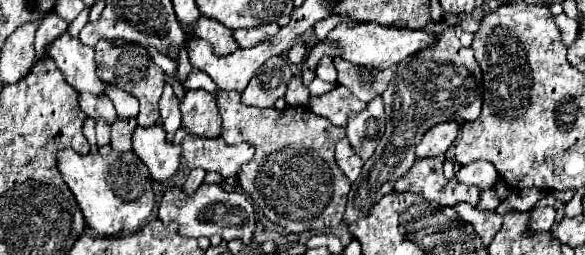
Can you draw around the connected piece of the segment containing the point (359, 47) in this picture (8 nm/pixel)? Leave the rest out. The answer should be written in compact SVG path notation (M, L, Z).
M347 21L347 23L337 25L333 31L329 31L329 35L311 49L307 61L301 67L301 81L305 85L311 83L311 79L315 77L315 65L319 63L319 59L323 55L329 55L329 57L343 55L343 59L347 59L355 65L371 65L371 67L377 67L377 69L387 69L387 67L397 65L403 59L407 59L407 57L411 57L411 55L415 55L423 49L433 49L437 39L439 37L435 33L427 33L423 29L397 29L397 27L389 29L389 27L375 25L375 23L359 25L359 23Z

